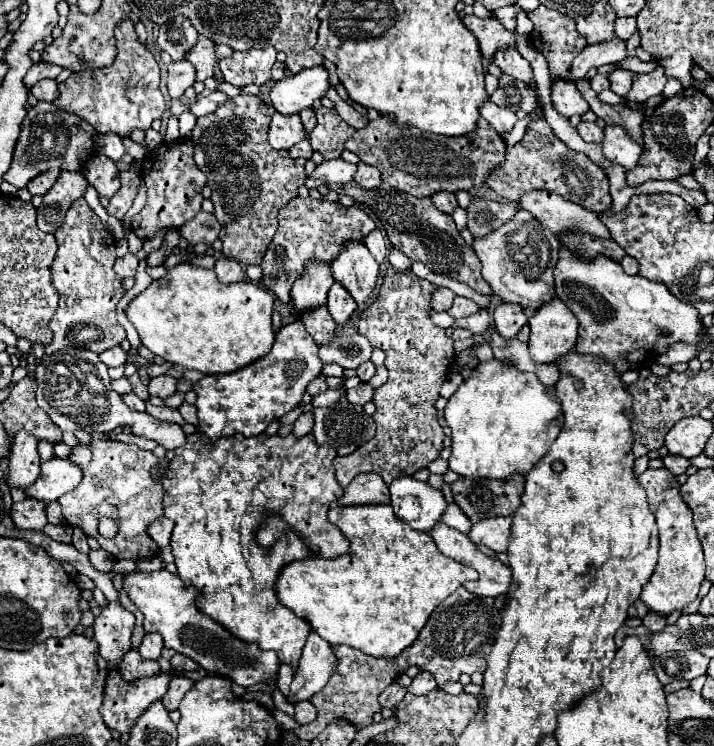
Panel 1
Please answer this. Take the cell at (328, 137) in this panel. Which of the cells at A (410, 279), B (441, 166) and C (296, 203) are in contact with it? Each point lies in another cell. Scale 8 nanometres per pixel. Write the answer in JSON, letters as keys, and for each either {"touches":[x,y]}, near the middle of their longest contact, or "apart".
{"A":"apart","B":{"touches":[348,137]},"C":"apart"}

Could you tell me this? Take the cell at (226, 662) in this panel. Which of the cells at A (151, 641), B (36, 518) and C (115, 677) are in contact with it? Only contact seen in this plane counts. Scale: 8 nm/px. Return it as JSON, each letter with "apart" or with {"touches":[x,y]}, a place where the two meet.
{"A":{"touches":[160,634]},"B":"apart","C":"apart"}

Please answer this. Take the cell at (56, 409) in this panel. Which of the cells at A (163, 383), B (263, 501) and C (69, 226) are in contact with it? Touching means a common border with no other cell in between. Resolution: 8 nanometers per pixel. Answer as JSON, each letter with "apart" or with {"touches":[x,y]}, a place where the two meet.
{"A":"apart","B":{"touches":[181,444]},"C":{"touches":[73,347]}}

